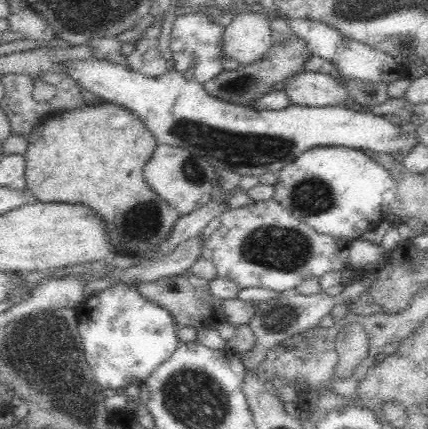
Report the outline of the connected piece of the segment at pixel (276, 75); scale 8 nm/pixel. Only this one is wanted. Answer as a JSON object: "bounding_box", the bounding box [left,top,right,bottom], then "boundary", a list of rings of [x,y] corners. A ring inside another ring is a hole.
{"bounding_box":[203,37,313,107],"boundary":[[[293,37],[285,43],[275,43],[263,59],[255,61],[249,67],[239,67],[233,71],[221,71],[217,77],[213,77],[211,81],[207,81],[203,87],[211,97],[217,97],[219,101],[227,101],[233,105],[243,105],[243,107],[251,107],[257,99],[261,99],[263,95],[271,93],[275,89],[275,85],[279,81],[287,81],[293,75],[303,71],[303,63],[311,57],[313,53],[309,51],[307,43],[301,37]]]}

